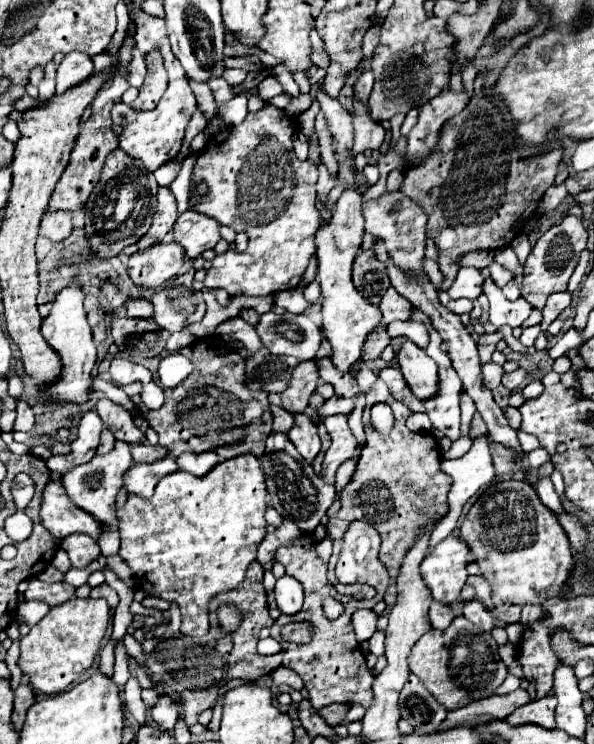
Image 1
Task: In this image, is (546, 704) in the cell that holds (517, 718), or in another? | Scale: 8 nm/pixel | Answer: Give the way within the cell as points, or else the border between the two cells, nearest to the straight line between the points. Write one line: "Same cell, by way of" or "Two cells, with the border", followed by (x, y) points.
Same cell, by way of (529, 707)

